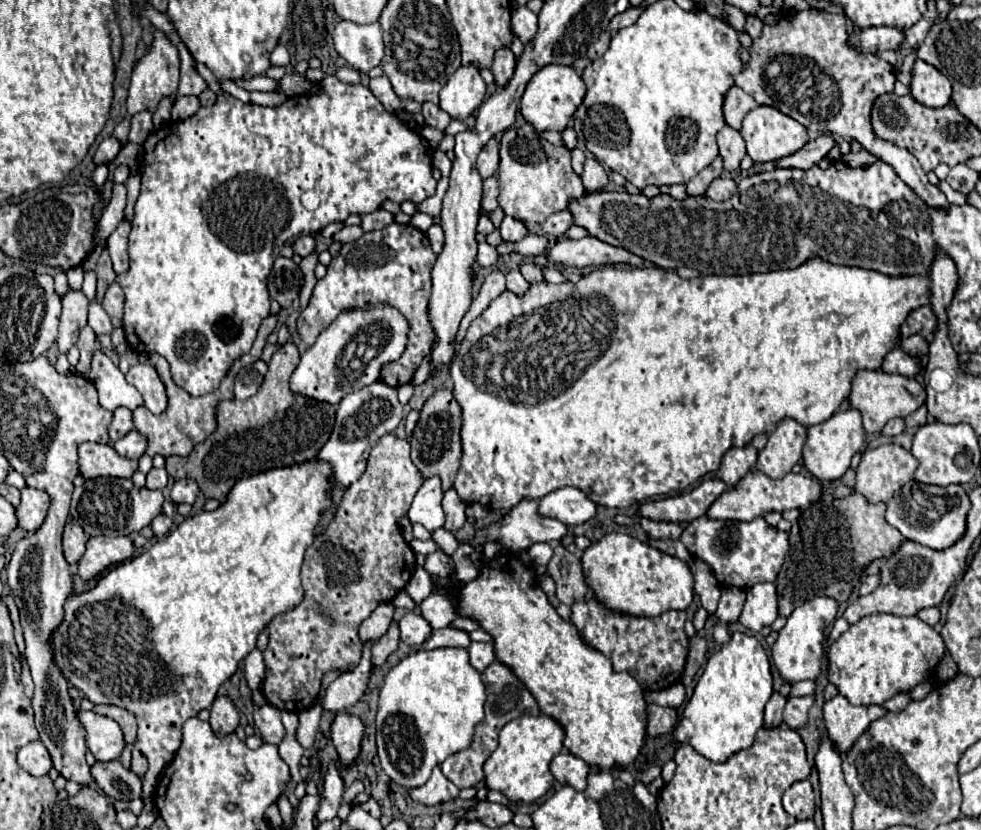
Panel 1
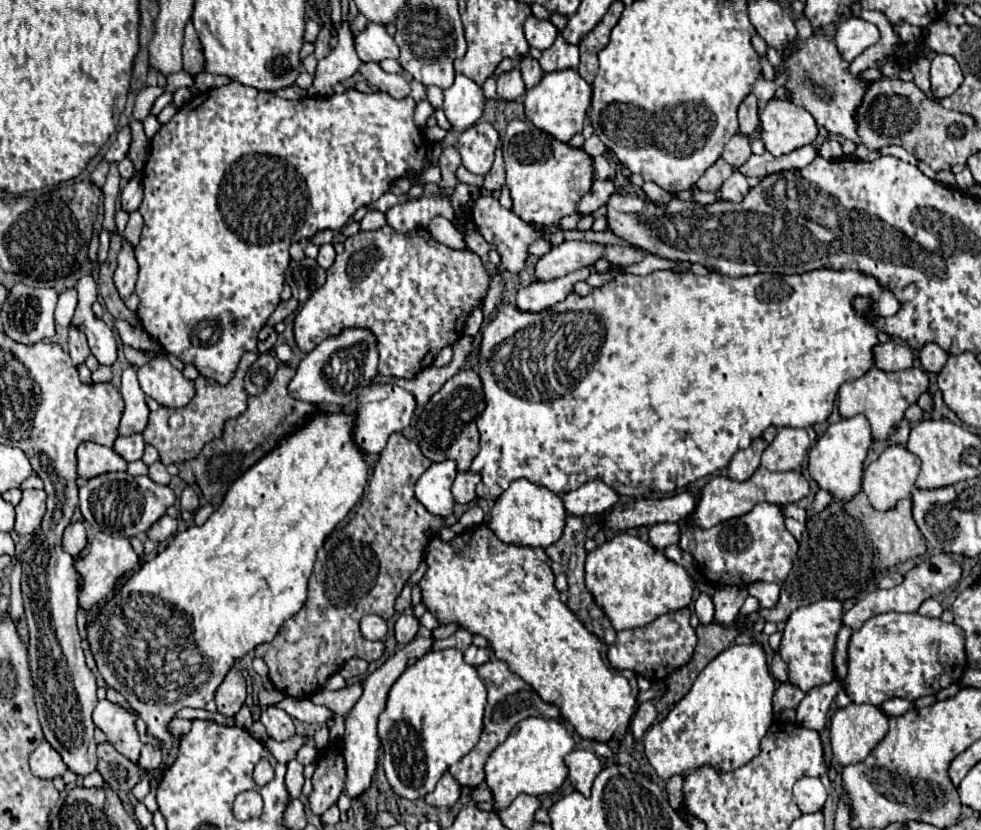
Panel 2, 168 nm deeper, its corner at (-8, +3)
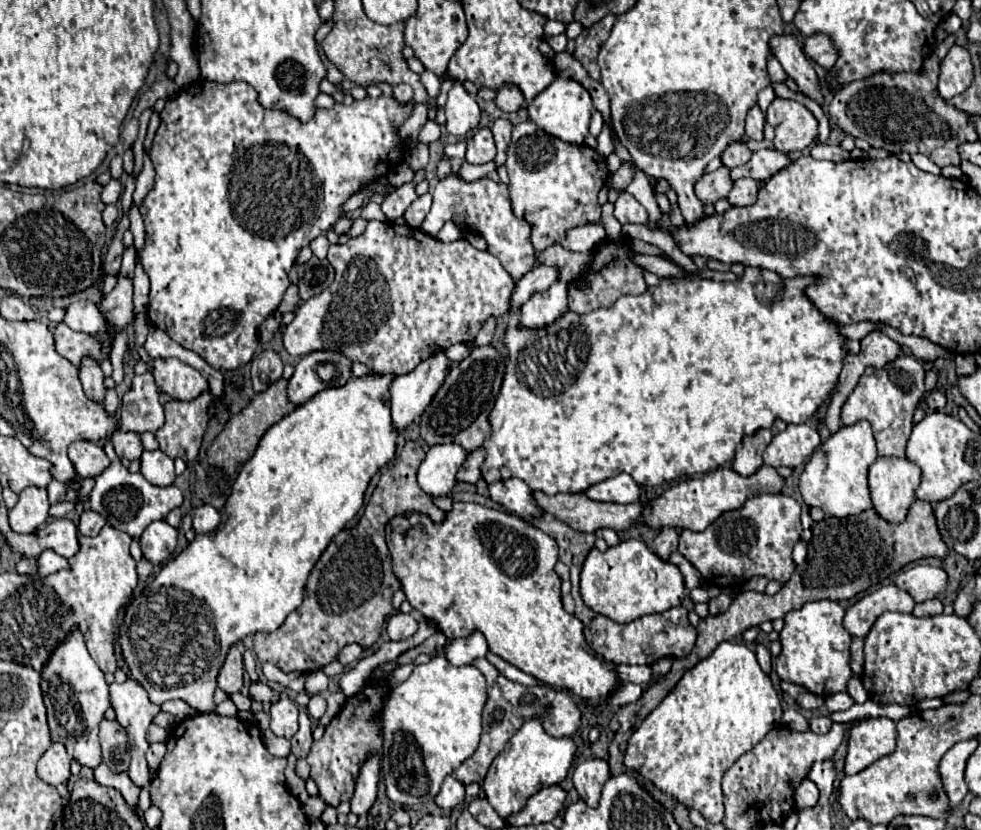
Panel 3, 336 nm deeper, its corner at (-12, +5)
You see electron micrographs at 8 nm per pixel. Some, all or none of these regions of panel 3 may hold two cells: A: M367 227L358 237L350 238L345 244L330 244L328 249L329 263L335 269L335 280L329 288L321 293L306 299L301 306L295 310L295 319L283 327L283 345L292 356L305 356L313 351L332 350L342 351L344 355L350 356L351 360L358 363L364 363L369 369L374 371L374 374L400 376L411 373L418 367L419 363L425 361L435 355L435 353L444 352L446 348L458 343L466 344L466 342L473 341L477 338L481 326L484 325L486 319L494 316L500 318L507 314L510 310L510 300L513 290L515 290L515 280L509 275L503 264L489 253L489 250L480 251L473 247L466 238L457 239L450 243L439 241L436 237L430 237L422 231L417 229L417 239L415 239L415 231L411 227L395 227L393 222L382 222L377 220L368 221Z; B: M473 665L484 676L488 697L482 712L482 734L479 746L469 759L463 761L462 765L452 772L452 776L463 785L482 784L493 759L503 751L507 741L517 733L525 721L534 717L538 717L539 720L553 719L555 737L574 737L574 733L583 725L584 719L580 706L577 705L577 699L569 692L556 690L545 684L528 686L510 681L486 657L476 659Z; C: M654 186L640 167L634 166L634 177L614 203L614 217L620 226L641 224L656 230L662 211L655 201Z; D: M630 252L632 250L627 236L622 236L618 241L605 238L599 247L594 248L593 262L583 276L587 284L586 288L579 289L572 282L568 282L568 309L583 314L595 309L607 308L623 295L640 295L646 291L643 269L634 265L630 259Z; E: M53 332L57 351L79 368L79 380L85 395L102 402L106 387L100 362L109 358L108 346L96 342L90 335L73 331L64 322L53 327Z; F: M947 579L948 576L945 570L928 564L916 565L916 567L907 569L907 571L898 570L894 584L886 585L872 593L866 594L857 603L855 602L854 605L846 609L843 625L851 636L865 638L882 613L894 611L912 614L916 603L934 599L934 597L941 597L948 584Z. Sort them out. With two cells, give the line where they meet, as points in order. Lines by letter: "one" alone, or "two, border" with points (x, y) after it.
A: one
B: one
C: two, border (624, 191), (626, 190), (646, 210), (650, 225)
D: one
E: two, border (99, 362), (91, 355), (85, 355), (79, 361), (78, 367)
F: two, border (894, 583), (896, 586), (903, 588), (916, 602)

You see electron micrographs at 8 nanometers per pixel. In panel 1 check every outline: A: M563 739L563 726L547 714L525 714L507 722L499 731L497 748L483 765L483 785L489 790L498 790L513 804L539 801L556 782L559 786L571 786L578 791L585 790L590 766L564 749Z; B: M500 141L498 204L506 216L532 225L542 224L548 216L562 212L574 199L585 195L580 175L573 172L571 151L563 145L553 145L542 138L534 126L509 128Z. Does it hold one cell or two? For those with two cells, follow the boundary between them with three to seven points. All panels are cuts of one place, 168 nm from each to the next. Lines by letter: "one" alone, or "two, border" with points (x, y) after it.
A: two, border (563, 749), (549, 762), (549, 769), (555, 782)
B: one

